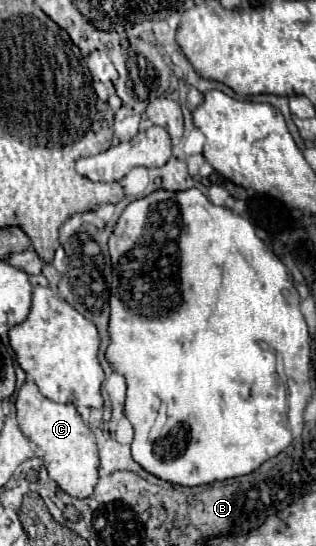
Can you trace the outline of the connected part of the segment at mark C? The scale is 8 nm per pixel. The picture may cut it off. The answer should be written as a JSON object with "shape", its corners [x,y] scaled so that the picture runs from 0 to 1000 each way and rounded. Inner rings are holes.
{"shape":[[[85,698],[54,716],[54,775],[79,800],[117,815],[117,830],[136,837],[155,874],[225,910],[269,914],[294,903],[313,859],[313,826],[294,789],[263,775],[231,742],[174,738],[136,727],[104,698]]]}

